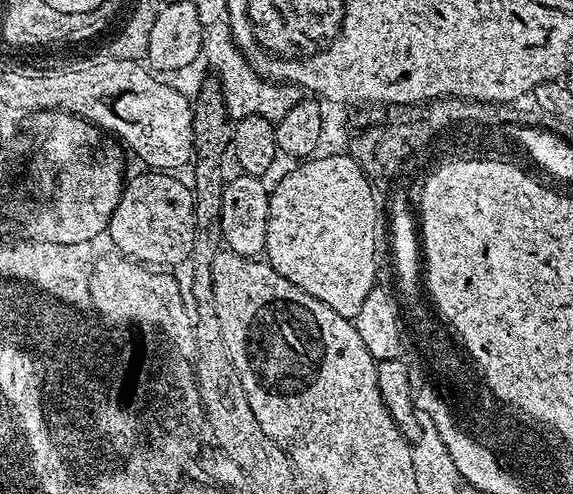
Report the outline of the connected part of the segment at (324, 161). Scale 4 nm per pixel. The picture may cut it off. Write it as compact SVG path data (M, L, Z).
M345 152L323 154L294 165L297 167L283 175L277 187L272 187L264 257L279 276L291 280L291 284L303 288L303 292L315 296L315 300L339 312L339 316L353 320L359 308L363 308L367 292L371 292L378 281L379 252L373 241L375 202L367 188L368 178L356 160Z

